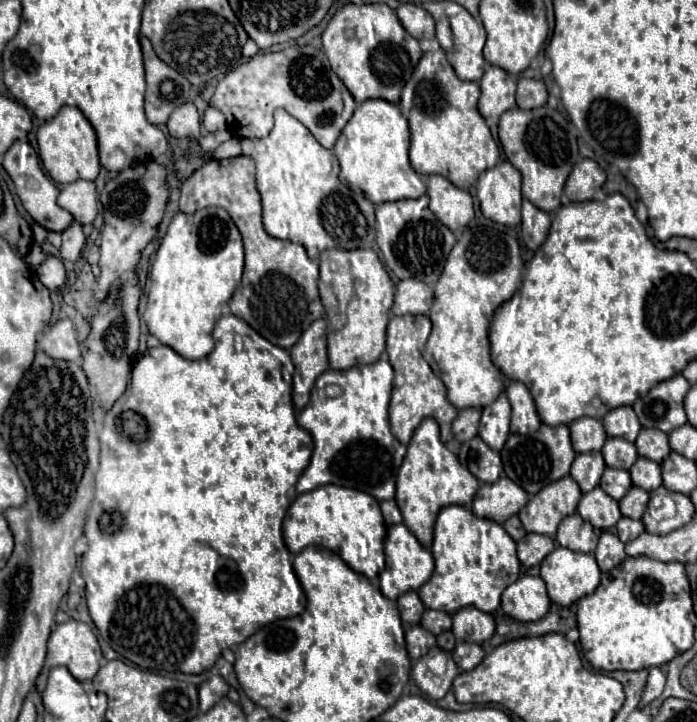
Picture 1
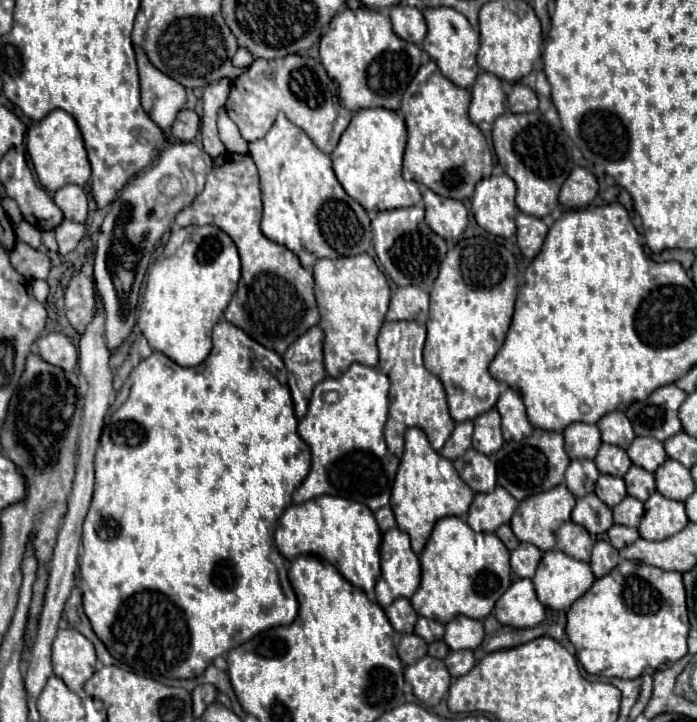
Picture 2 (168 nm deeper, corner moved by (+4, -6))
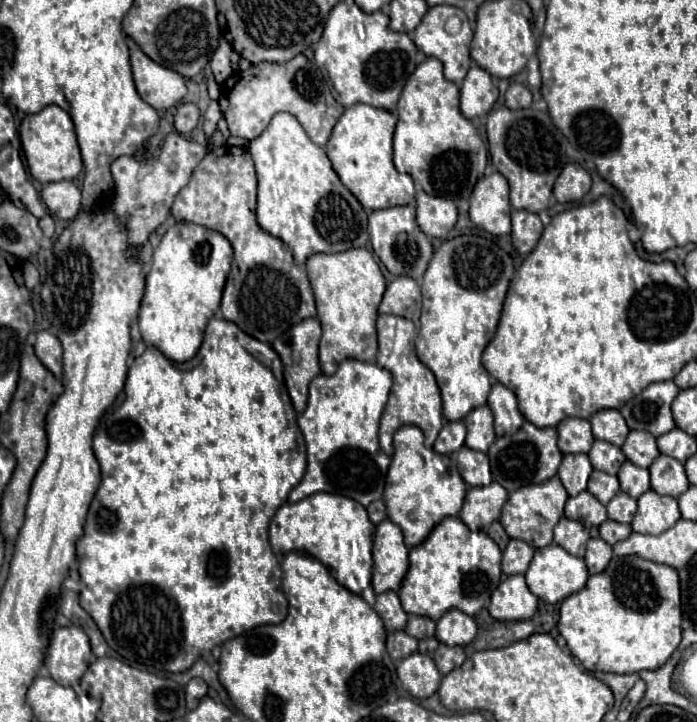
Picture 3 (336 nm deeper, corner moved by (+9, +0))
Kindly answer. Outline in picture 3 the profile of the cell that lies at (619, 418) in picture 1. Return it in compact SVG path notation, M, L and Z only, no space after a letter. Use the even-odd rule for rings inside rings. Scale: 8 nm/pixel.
M600 410L590 418L590 424L592 424L592 434L598 440L606 440L616 446L622 446L630 432L618 410Z

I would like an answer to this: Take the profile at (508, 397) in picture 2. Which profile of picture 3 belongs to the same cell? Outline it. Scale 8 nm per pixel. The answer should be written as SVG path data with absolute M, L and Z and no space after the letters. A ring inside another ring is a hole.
M496 382L488 396L488 406L494 414L496 436L512 436L524 422L524 416L518 410L518 402L514 392L510 392L504 384Z

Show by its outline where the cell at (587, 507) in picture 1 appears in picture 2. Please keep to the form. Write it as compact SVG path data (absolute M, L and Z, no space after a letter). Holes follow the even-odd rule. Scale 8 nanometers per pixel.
M587 494L577 500L577 504L571 512L571 520L575 524L581 524L583 528L587 528L587 532L591 536L603 534L613 526L611 508L607 504L603 504L595 494Z

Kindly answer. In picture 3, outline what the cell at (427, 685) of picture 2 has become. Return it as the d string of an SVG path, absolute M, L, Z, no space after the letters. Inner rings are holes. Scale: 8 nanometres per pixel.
M414 652L408 658L404 658L398 666L402 686L414 698L428 698L438 690L442 674L428 654Z

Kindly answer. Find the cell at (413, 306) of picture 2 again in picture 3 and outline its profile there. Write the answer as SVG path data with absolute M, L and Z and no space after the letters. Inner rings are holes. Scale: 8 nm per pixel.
M400 276L388 284L378 310L380 314L396 314L418 324L420 308L422 308L422 294L418 282L412 280L410 276Z

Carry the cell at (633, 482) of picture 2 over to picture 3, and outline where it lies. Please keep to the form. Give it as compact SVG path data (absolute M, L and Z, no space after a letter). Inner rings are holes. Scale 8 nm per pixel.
M626 460L626 464L622 464L620 472L618 472L618 480L620 480L620 490L630 494L632 498L642 496L646 490L650 490L650 478L648 478L648 470L634 466L632 462Z

